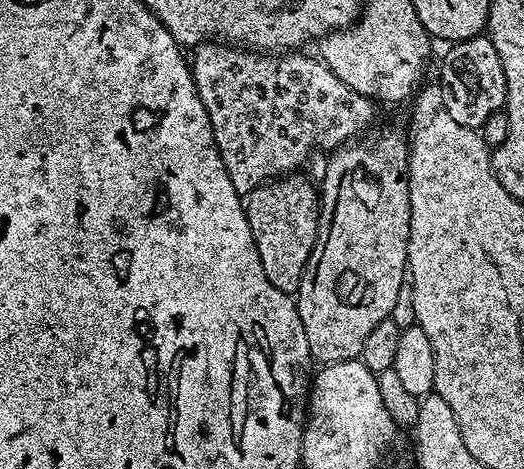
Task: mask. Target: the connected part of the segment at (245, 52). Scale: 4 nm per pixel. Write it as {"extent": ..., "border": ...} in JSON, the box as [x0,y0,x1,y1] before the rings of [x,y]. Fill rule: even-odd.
{"extent":[189,39,376,195],"border":[[[218,39],[200,42],[192,53],[195,54],[190,54],[189,64],[197,95],[201,95],[201,103],[205,103],[221,163],[225,163],[225,171],[229,171],[229,179],[241,195],[252,193],[269,179],[302,170],[314,149],[334,151],[366,134],[375,121],[376,102],[353,91],[349,83],[341,83],[318,56],[306,57],[303,51],[283,51],[276,55]]]}

